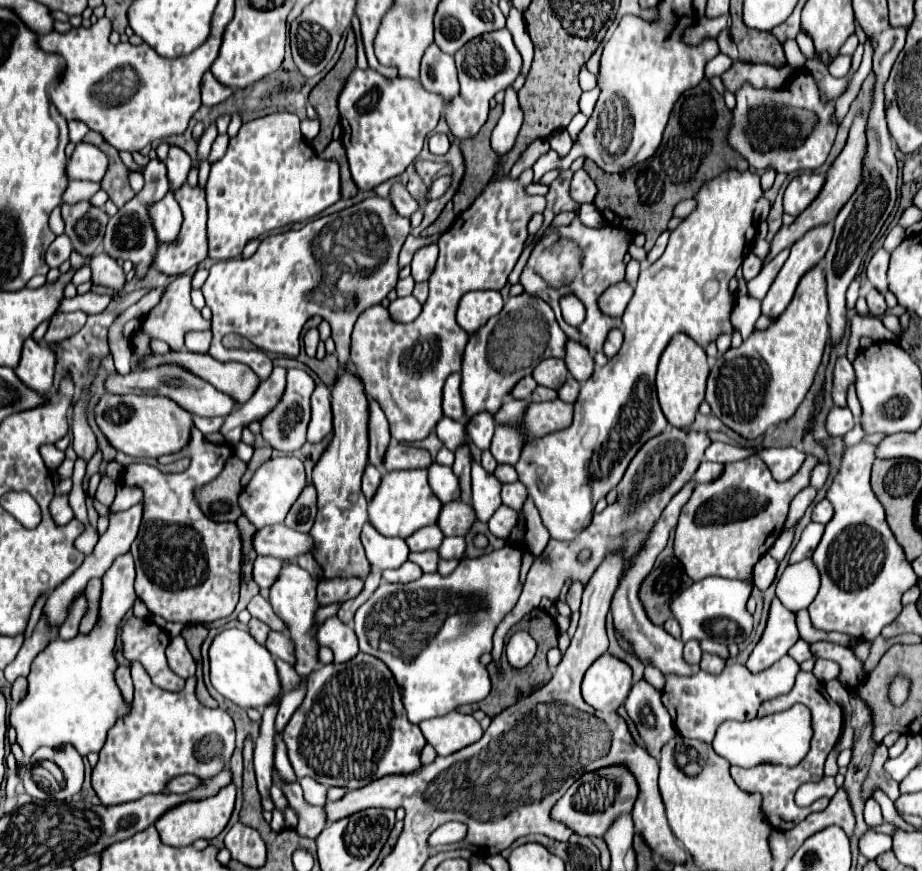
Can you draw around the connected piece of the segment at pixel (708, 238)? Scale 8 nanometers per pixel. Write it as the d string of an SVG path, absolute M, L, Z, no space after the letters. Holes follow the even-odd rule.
M724 171L716 179L710 179L700 187L694 201L696 207L690 215L682 219L682 223L670 233L668 247L664 255L652 263L648 269L640 271L638 285L634 291L632 301L628 303L622 323L624 323L624 345L616 357L612 357L604 367L596 369L588 381L580 387L580 395L574 403L574 421L568 429L556 431L528 443L520 455L520 461L514 465L518 471L520 483L528 489L528 495L534 499L542 523L548 529L552 539L558 541L572 541L578 537L592 521L592 487L602 487L602 497L616 487L636 455L640 447L660 435L668 427L664 413L660 411L658 397L656 397L656 367L662 351L670 343L676 333L690 335L700 347L706 347L710 341L716 341L720 333L732 333L730 313L734 307L736 294L728 291L728 283L738 271L744 261L746 251L750 251L756 223L754 223L754 207L756 201L762 197L760 177L750 171ZM706 283L716 283L716 291L706 295Z

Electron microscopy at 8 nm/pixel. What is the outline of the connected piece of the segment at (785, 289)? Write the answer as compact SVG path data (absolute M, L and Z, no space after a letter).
M820 225L808 231L804 239L798 239L792 245L788 261L780 269L772 287L768 289L768 295L762 299L762 315L768 315L772 321L776 321L780 313L784 313L784 309L792 301L792 295L802 275L824 259L830 239L832 225Z

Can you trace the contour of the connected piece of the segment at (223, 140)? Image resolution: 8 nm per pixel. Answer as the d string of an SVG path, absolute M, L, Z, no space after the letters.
M218 135L212 143L212 151L210 151L210 157L208 157L208 163L216 163L218 159L224 157L226 153L226 147L228 147L228 135Z

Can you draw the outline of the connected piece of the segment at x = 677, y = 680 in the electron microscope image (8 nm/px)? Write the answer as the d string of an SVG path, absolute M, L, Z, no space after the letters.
M784 655L772 667L752 673L746 665L726 665L720 675L712 675L706 671L698 671L690 677L680 675L664 675L666 685L662 689L662 703L668 709L676 731L690 739L700 739L704 743L712 743L716 727L722 721L750 721L756 717L762 701L784 695L794 685L796 673L800 671L798 663Z

